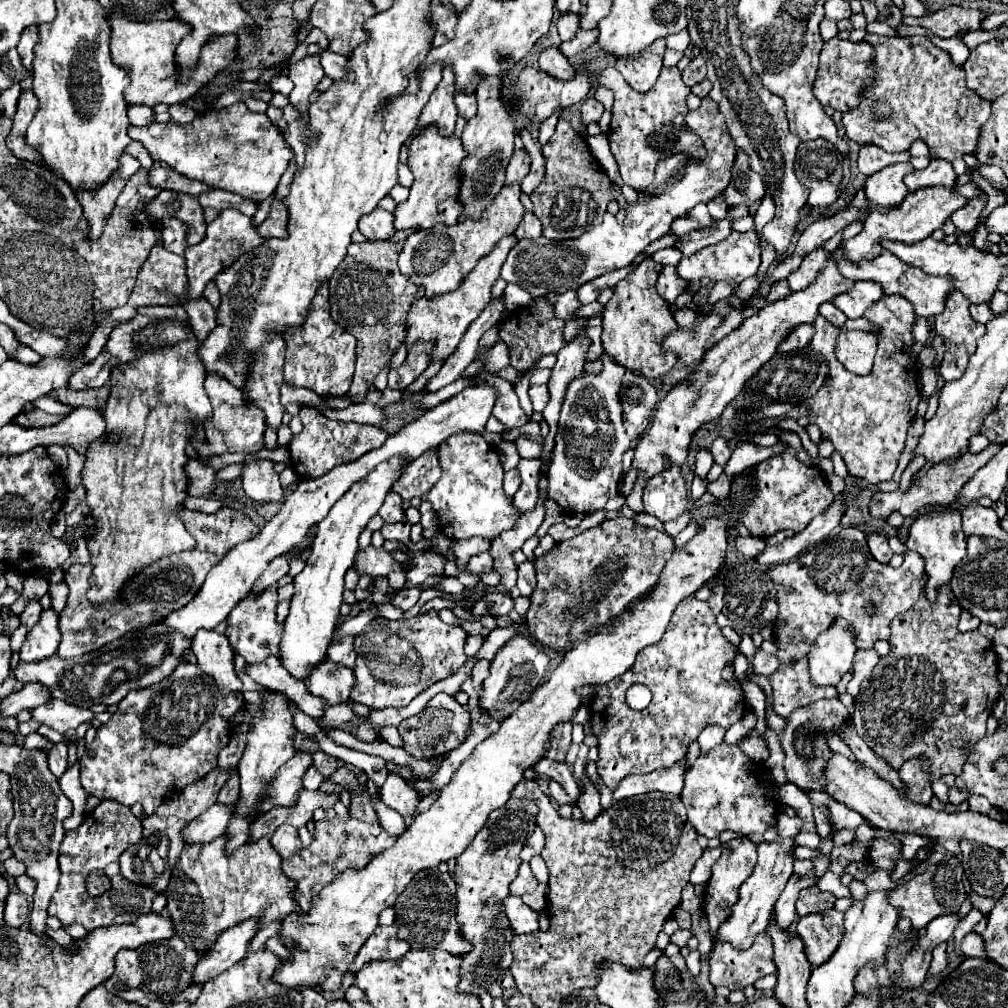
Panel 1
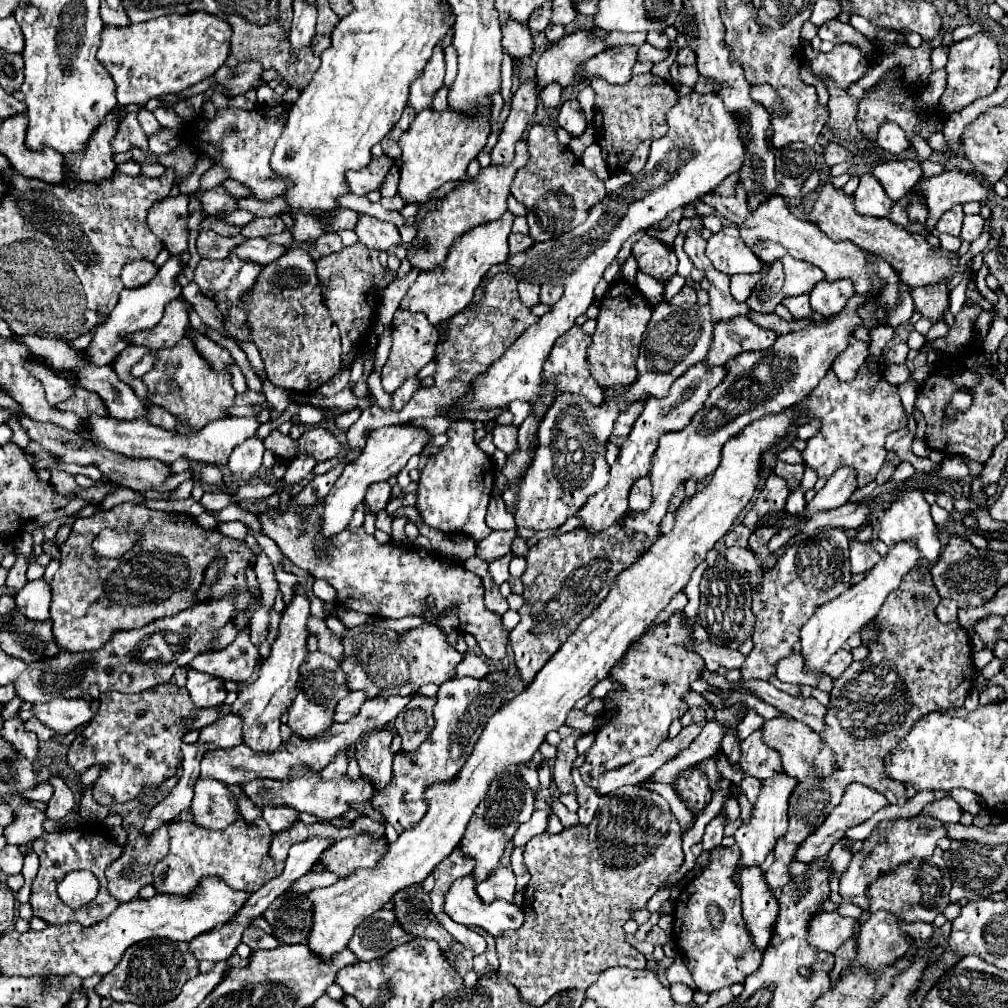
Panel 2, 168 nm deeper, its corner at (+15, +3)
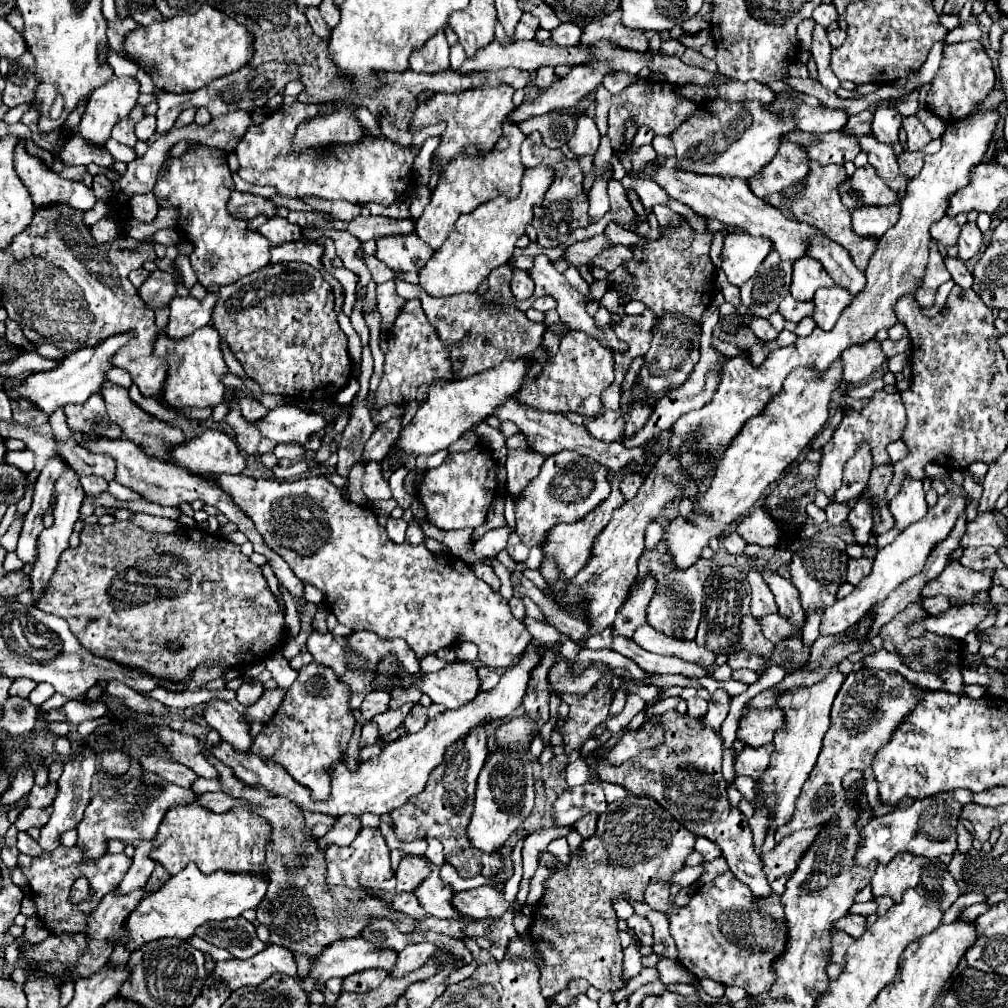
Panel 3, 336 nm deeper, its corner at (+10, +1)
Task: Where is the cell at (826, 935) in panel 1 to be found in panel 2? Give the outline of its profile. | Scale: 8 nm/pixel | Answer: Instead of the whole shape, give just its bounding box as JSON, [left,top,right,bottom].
[808,912,856,952]

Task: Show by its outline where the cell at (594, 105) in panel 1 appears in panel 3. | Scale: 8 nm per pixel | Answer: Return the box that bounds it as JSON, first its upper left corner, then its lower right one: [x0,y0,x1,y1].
[567,112,599,156]

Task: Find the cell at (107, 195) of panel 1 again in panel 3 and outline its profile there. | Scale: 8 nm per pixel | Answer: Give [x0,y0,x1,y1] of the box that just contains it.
[79,78,139,146]

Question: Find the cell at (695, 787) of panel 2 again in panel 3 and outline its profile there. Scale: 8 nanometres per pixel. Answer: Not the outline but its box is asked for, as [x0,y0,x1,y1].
[587,710,773,898]

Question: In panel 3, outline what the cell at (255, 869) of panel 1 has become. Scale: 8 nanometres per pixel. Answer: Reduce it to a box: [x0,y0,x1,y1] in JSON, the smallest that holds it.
[153,804,273,878]

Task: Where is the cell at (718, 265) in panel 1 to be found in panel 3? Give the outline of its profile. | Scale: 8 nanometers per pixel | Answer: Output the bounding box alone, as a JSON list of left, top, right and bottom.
[721,232,769,286]

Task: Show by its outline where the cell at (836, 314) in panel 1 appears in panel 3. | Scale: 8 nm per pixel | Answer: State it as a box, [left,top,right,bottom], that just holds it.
[779,294,813,322]

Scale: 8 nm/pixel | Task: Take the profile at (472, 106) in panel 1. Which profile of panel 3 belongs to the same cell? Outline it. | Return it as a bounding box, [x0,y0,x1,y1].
[449,44,465,70]

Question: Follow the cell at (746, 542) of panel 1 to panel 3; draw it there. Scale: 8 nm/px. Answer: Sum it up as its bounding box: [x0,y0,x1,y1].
[747,568,777,618]

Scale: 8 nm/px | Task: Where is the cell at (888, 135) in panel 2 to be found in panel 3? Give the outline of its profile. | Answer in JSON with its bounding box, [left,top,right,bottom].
[873,108,901,144]

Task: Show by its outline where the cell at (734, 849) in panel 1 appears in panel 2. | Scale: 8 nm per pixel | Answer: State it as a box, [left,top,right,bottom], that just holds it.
[674,844,762,994]

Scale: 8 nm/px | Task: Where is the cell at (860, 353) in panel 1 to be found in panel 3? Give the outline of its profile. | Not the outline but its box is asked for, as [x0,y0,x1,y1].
[841,340,887,384]

